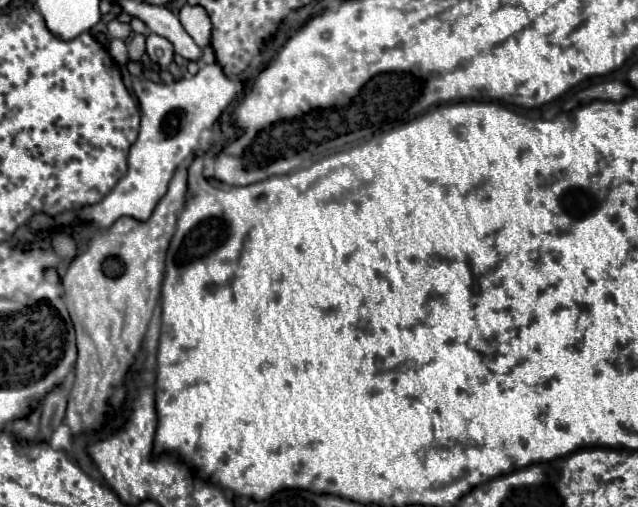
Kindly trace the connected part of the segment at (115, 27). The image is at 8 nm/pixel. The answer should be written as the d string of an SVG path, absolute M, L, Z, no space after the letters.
M118 19L110 21L107 24L108 37L118 37L118 39L126 39L130 35L130 25L128 23L120 23Z

